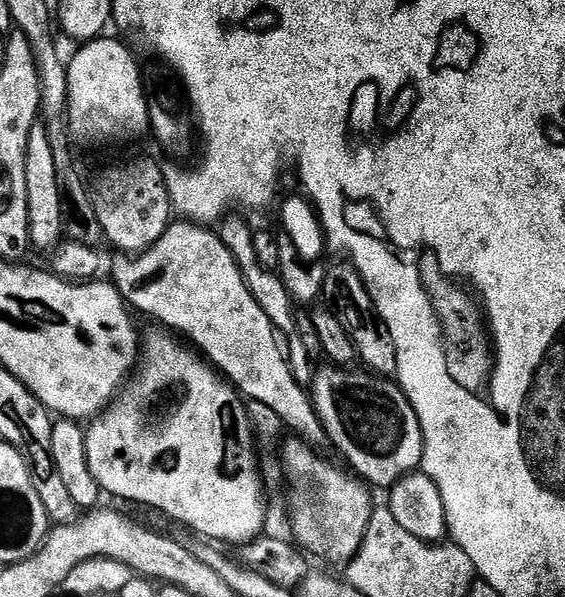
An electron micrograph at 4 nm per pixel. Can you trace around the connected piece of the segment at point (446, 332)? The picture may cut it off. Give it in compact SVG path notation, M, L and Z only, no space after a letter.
M436 253L436 329L440 329L440 345L444 345L448 377L456 377L456 381L460 377L468 377L468 381L496 377L496 369L500 369L500 345L496 345L488 297L484 297L484 289L468 273L448 273L444 261L440 261L440 253Z

